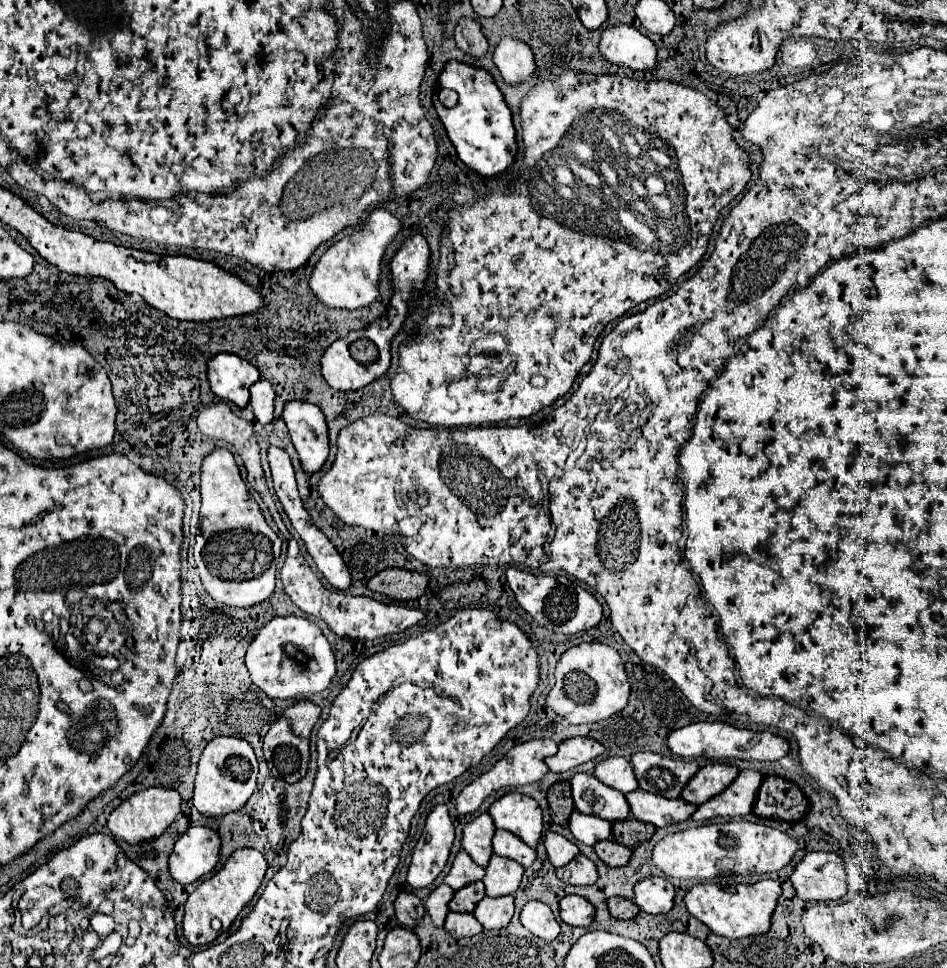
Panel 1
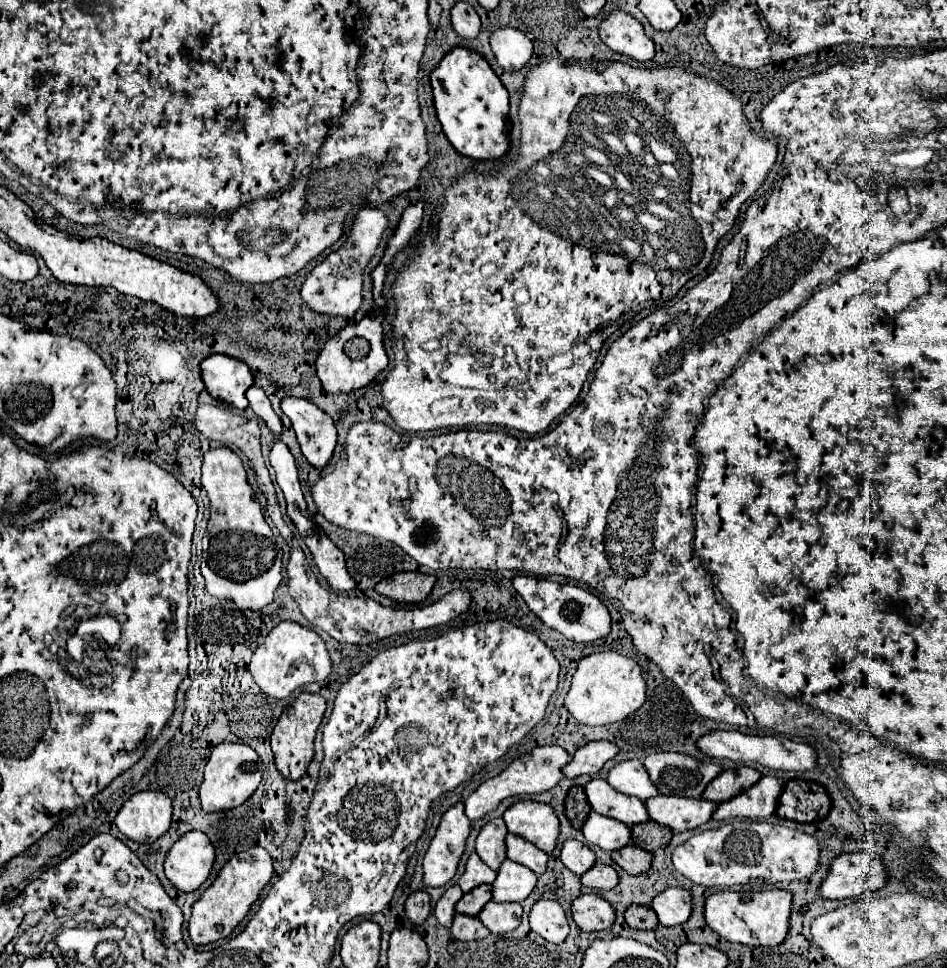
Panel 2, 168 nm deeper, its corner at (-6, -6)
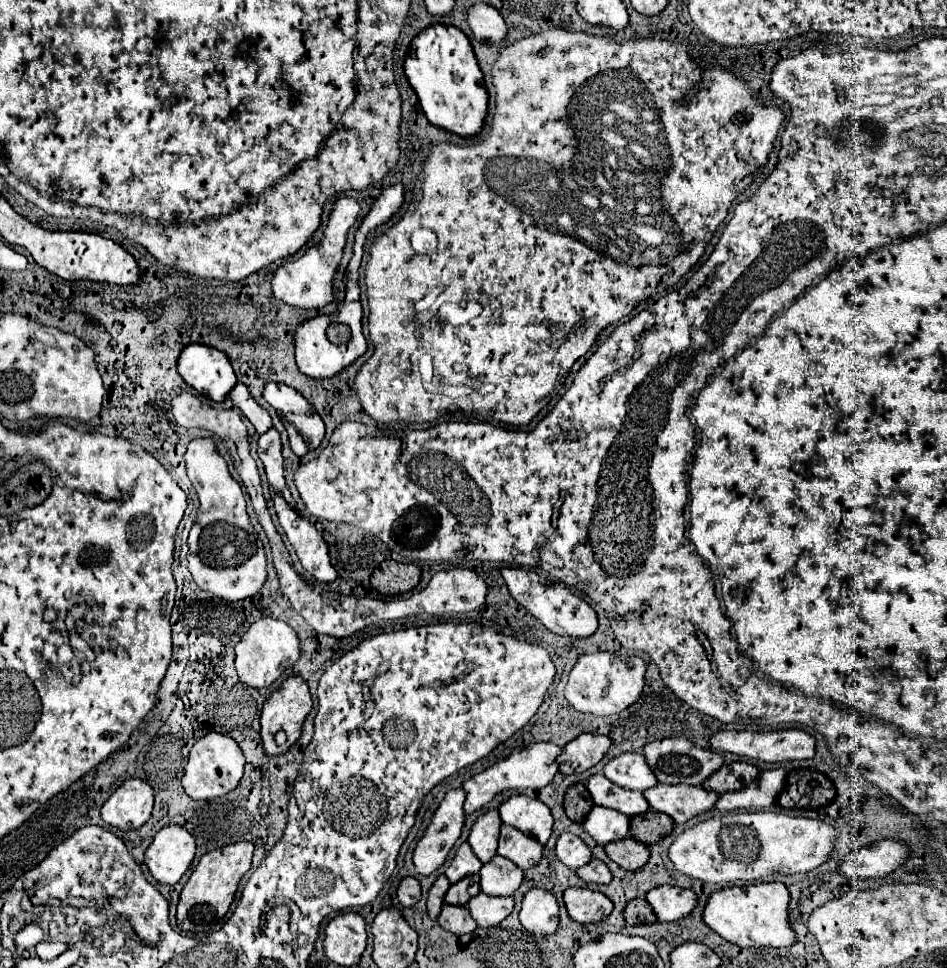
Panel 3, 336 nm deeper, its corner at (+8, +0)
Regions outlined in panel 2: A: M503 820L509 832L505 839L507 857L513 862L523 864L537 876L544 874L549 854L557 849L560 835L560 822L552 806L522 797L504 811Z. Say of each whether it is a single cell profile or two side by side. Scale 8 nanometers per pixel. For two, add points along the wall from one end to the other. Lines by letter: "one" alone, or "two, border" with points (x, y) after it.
A: two, border (509, 833), (521, 835), (548, 855)

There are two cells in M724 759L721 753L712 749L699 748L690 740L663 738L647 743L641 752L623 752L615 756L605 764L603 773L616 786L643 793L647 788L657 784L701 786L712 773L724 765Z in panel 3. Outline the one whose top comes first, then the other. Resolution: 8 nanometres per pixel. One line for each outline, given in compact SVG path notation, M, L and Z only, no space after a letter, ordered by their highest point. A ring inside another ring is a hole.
M663 738L651 741L643 746L641 754L644 755L644 759L650 766L657 784L663 785L687 784L701 786L725 762L725 758L721 756L721 753L712 749L699 748L692 741L684 738Z
M623 752L615 756L603 767L603 773L616 786L627 790L644 792L647 788L657 786L657 780L651 772L641 752Z

